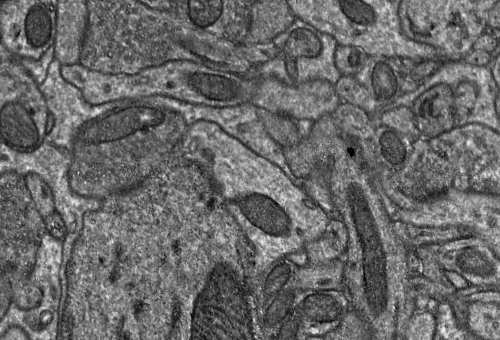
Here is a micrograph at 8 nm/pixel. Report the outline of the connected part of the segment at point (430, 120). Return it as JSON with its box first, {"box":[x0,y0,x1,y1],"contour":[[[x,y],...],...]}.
{"box":[411,84,455,139],"contour":[[[437,84],[415,99],[411,108],[421,137],[431,139],[455,127],[453,89]]]}

